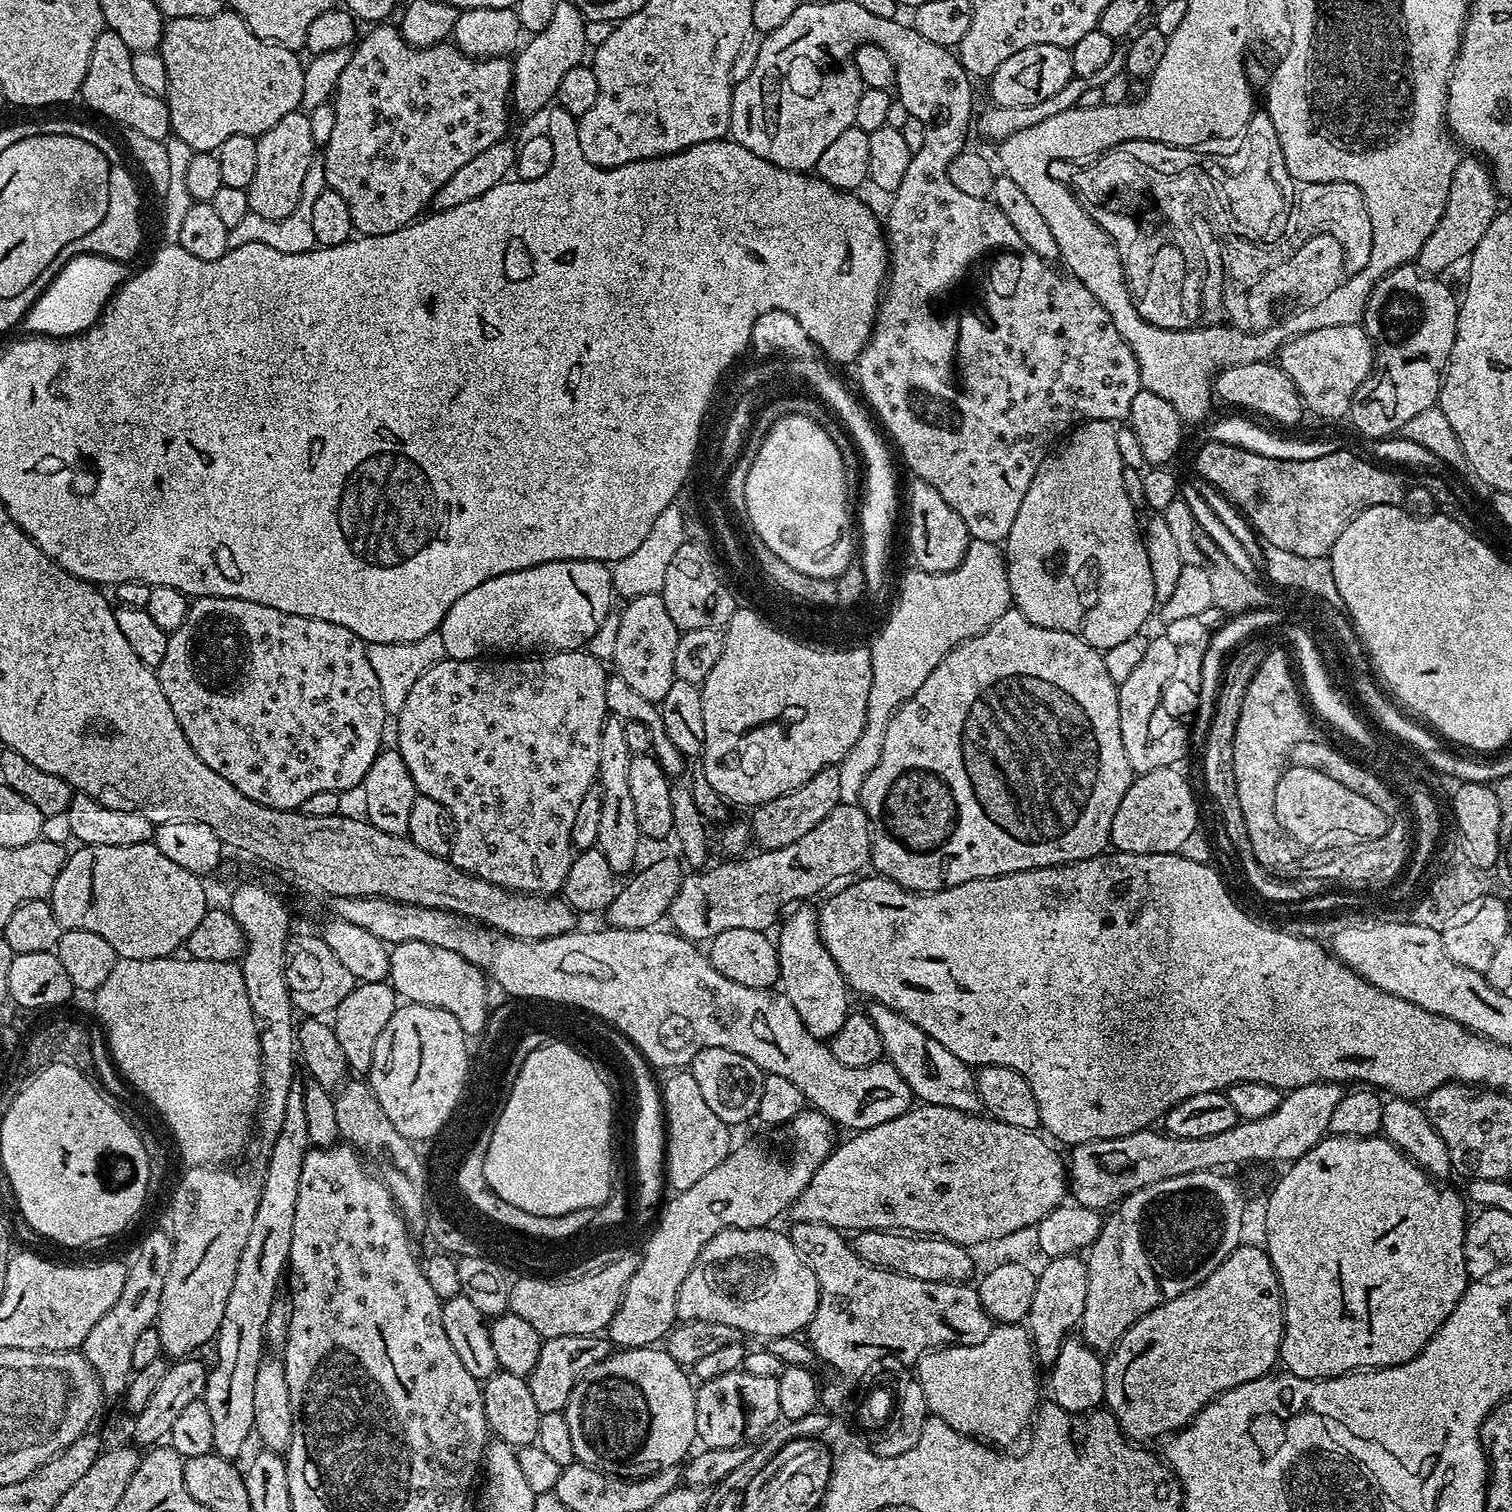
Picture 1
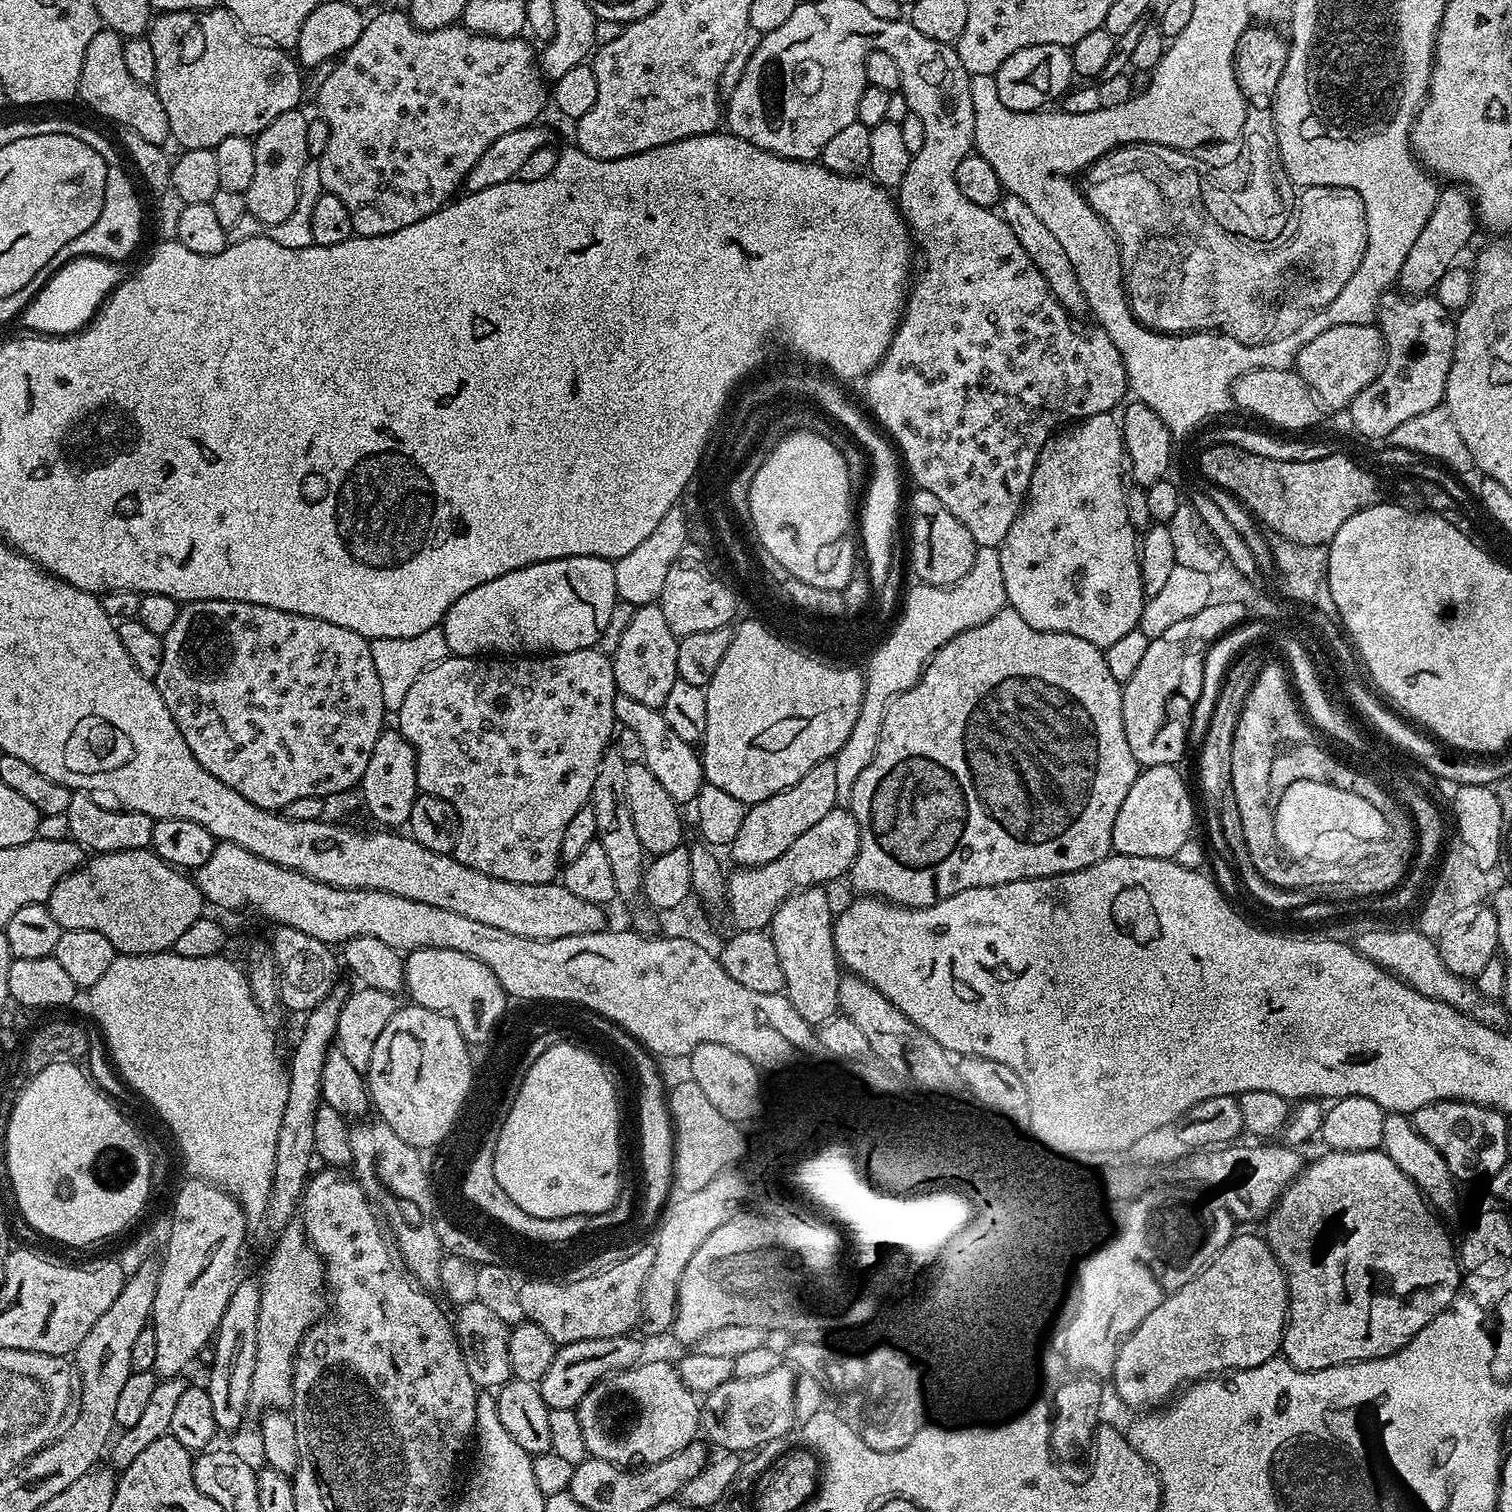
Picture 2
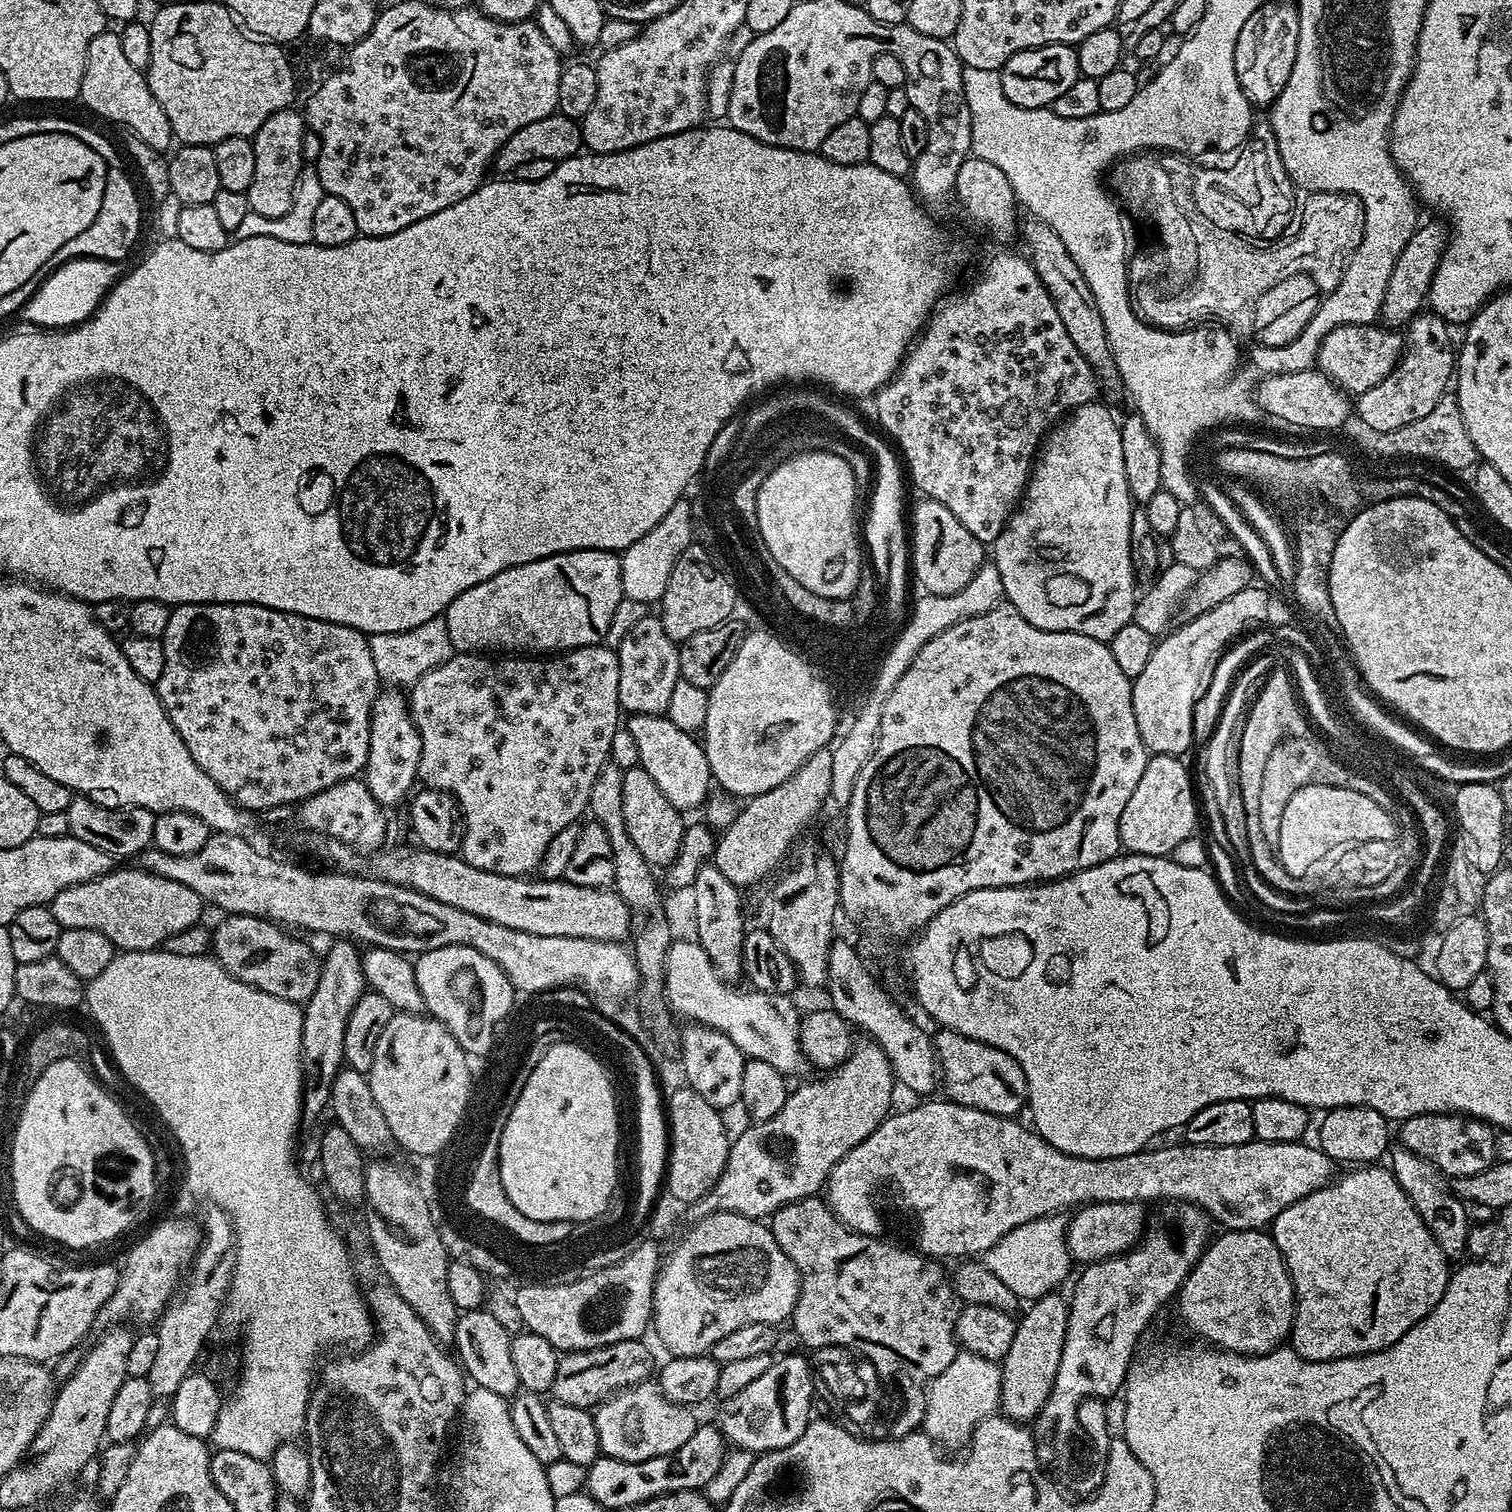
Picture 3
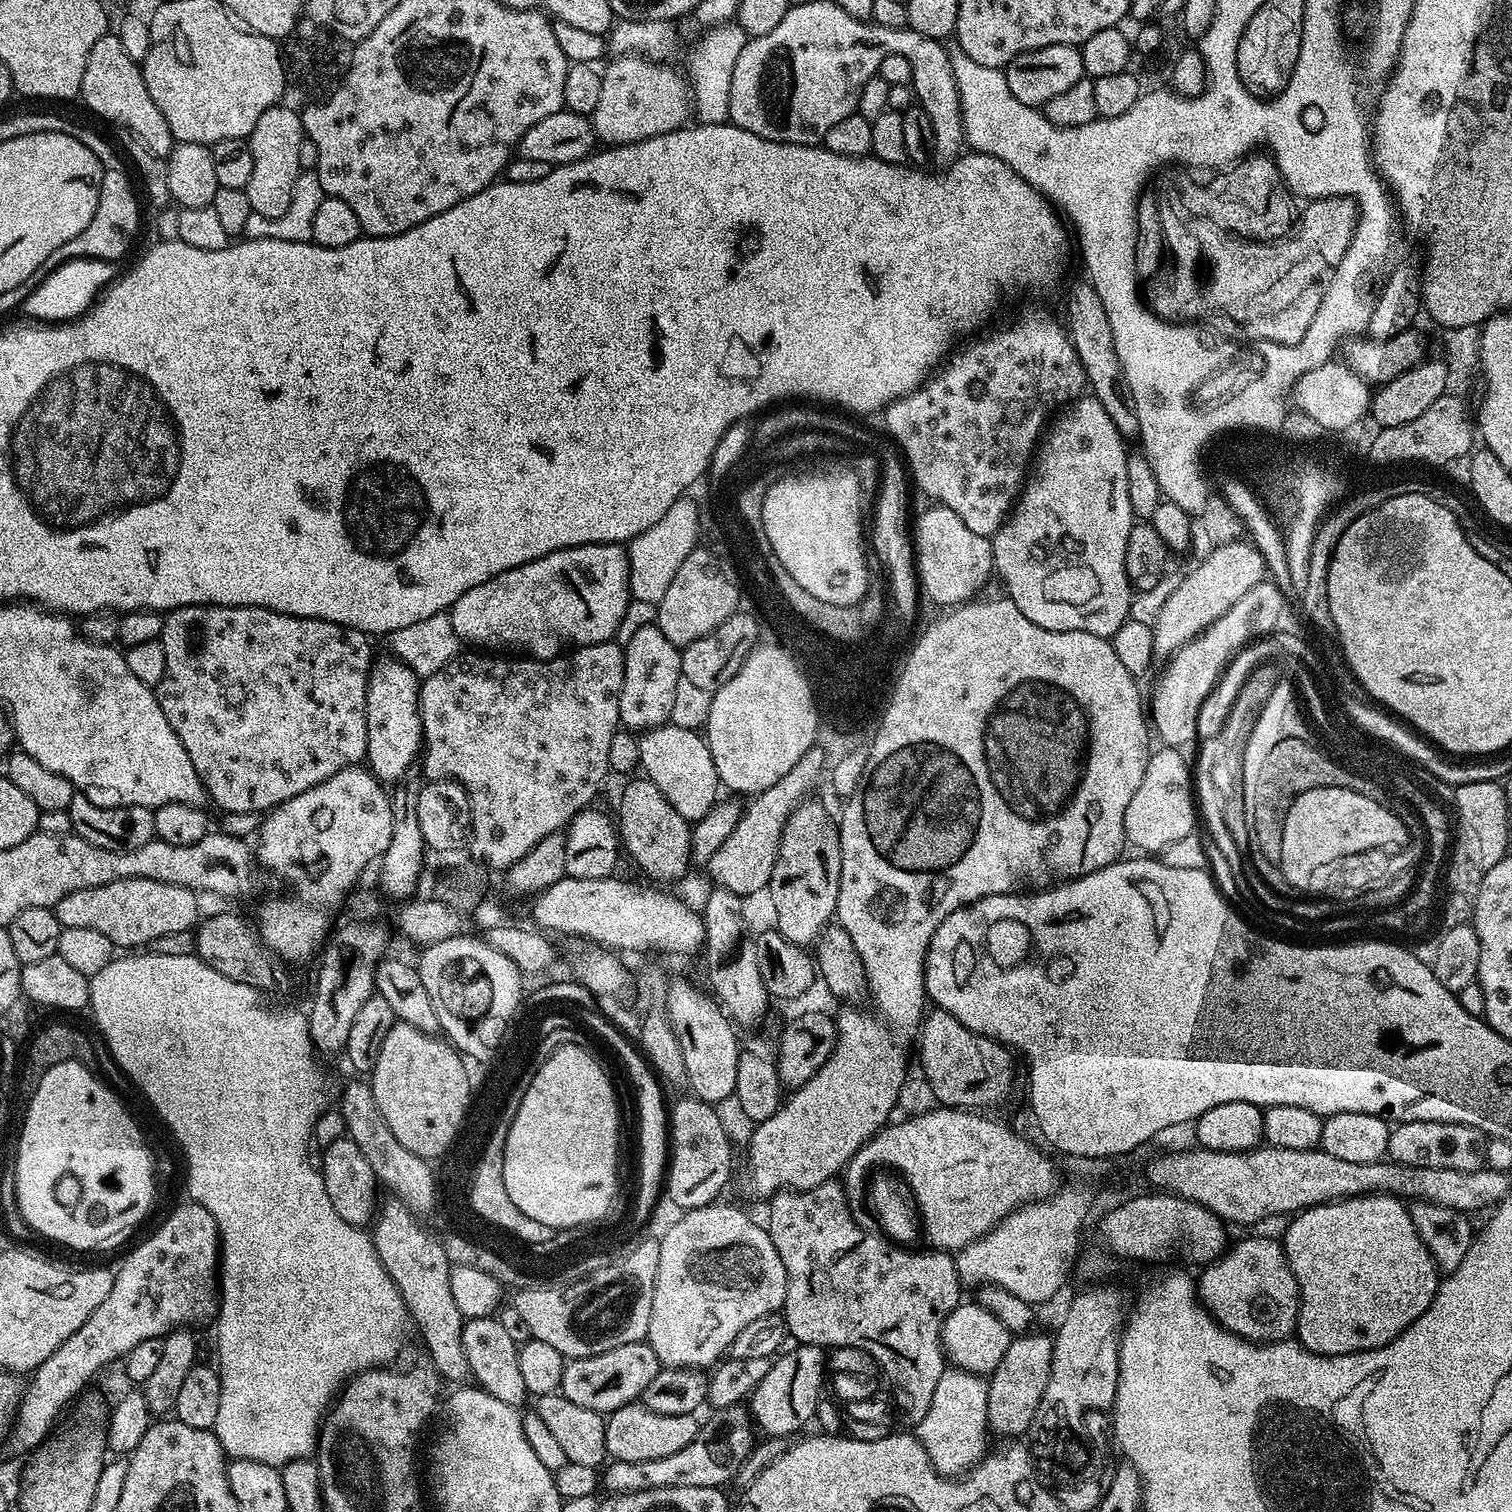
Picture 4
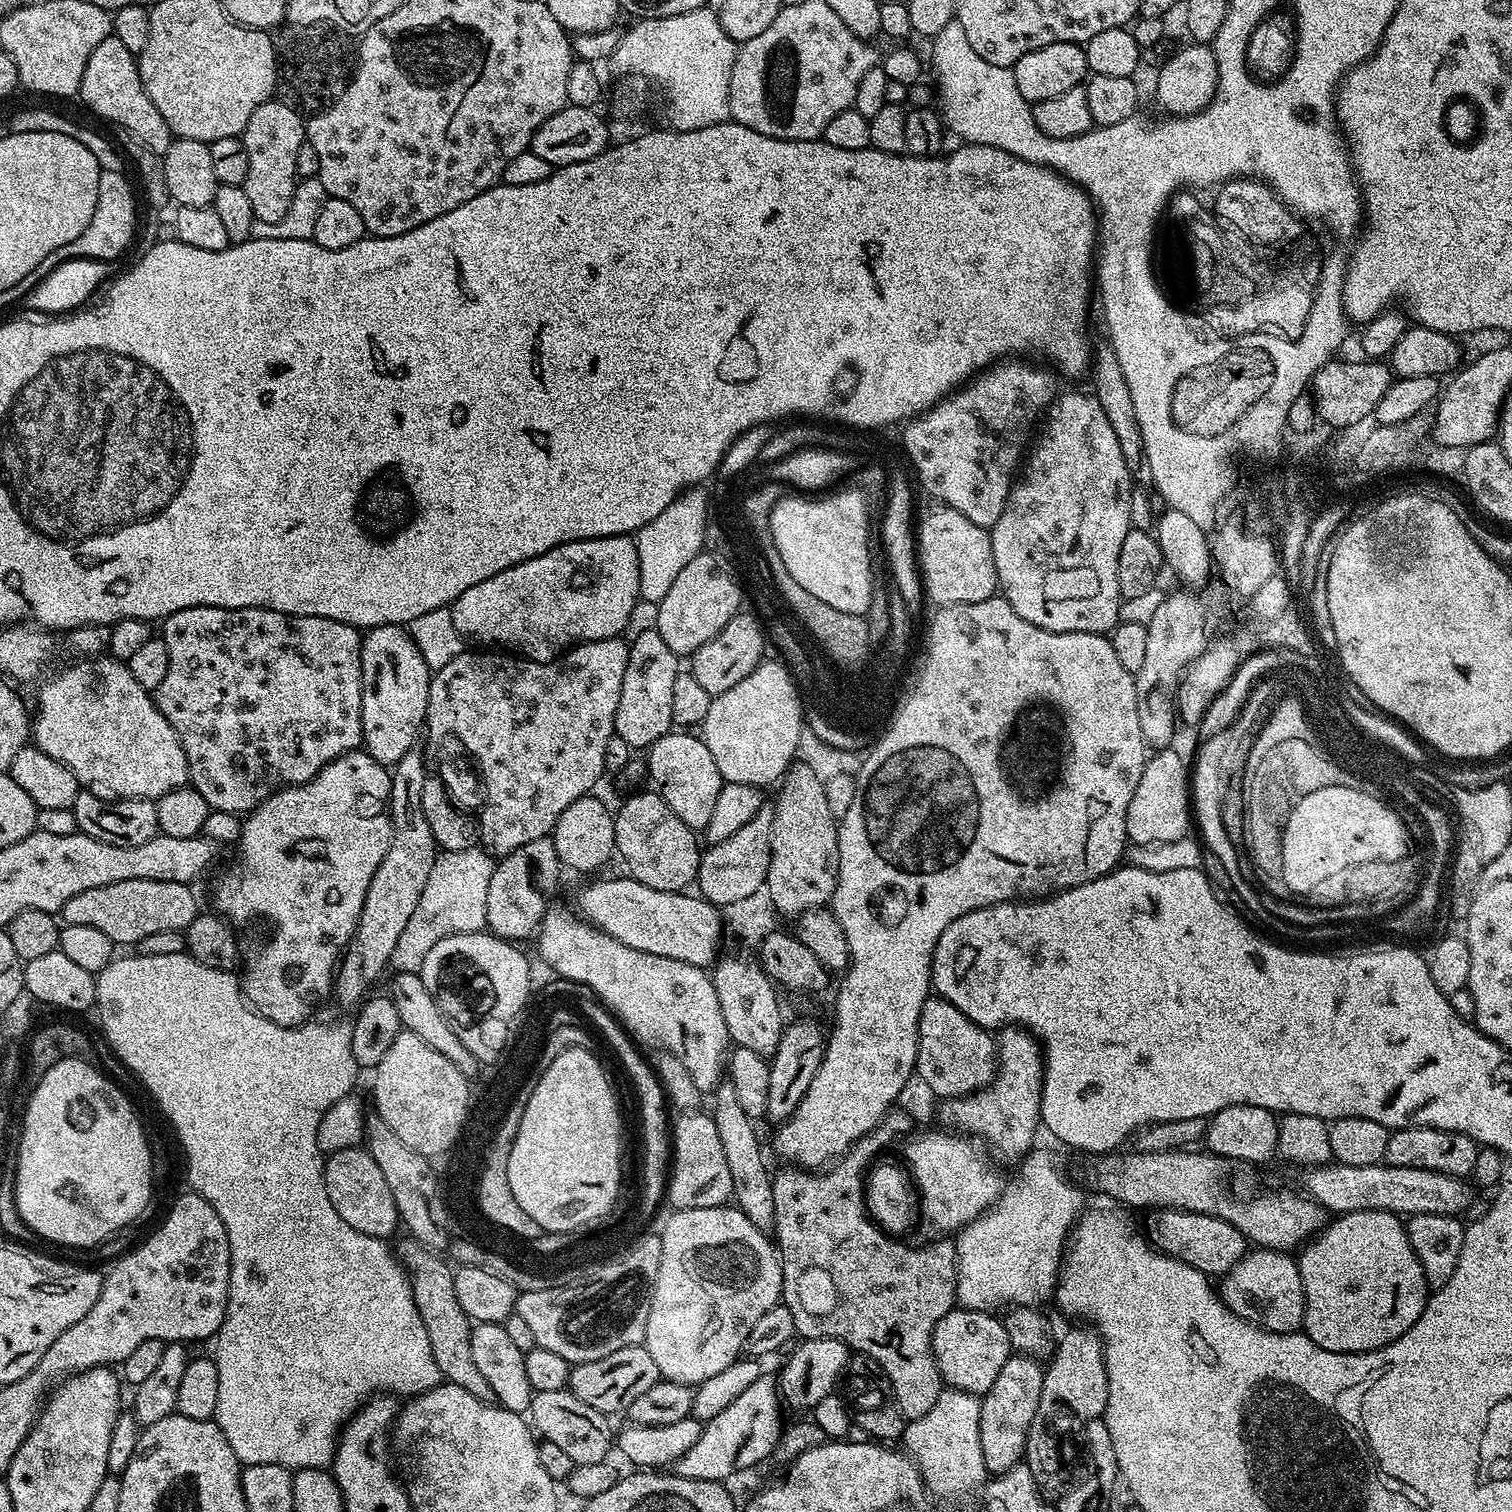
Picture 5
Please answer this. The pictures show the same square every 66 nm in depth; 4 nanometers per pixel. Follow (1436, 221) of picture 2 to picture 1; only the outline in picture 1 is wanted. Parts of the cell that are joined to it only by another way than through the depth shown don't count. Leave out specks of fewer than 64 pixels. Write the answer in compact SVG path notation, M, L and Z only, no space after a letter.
M1465 155L1456 164L1454 174L1450 178L1450 194L1446 198L1446 210L1434 226L1434 234L1422 242L1422 250L1415 258L1415 267L1429 274L1444 274L1451 264L1460 259L1471 257L1472 251L1482 242L1482 234L1490 230L1490 222L1498 211L1498 193L1496 182L1492 178L1489 165L1475 155Z

